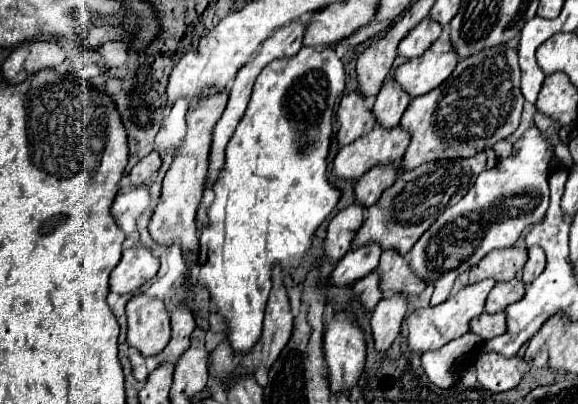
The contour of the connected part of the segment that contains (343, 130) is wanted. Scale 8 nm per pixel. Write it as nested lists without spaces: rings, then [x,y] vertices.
[[[352,91],[342,97],[338,107],[338,143],[348,145],[354,139],[366,135],[374,125],[376,119],[366,105],[366,97],[360,91]]]

